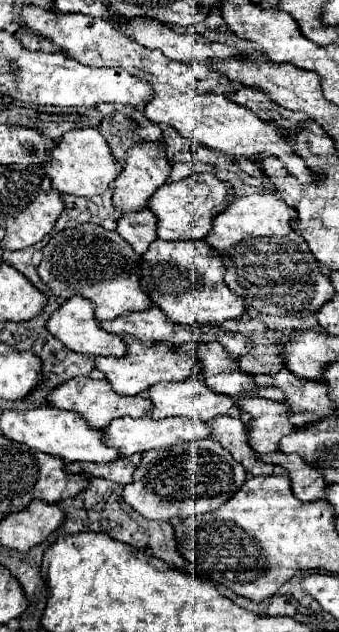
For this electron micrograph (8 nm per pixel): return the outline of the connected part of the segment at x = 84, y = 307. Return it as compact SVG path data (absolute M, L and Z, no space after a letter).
M75 295L69 301L65 301L57 313L53 313L53 317L47 323L47 329L51 335L55 335L71 351L87 353L87 355L95 355L95 357L101 357L101 355L123 357L127 353L127 343L123 341L123 337L107 333L105 329L101 329L93 311L95 311L95 305L91 305L91 301Z

